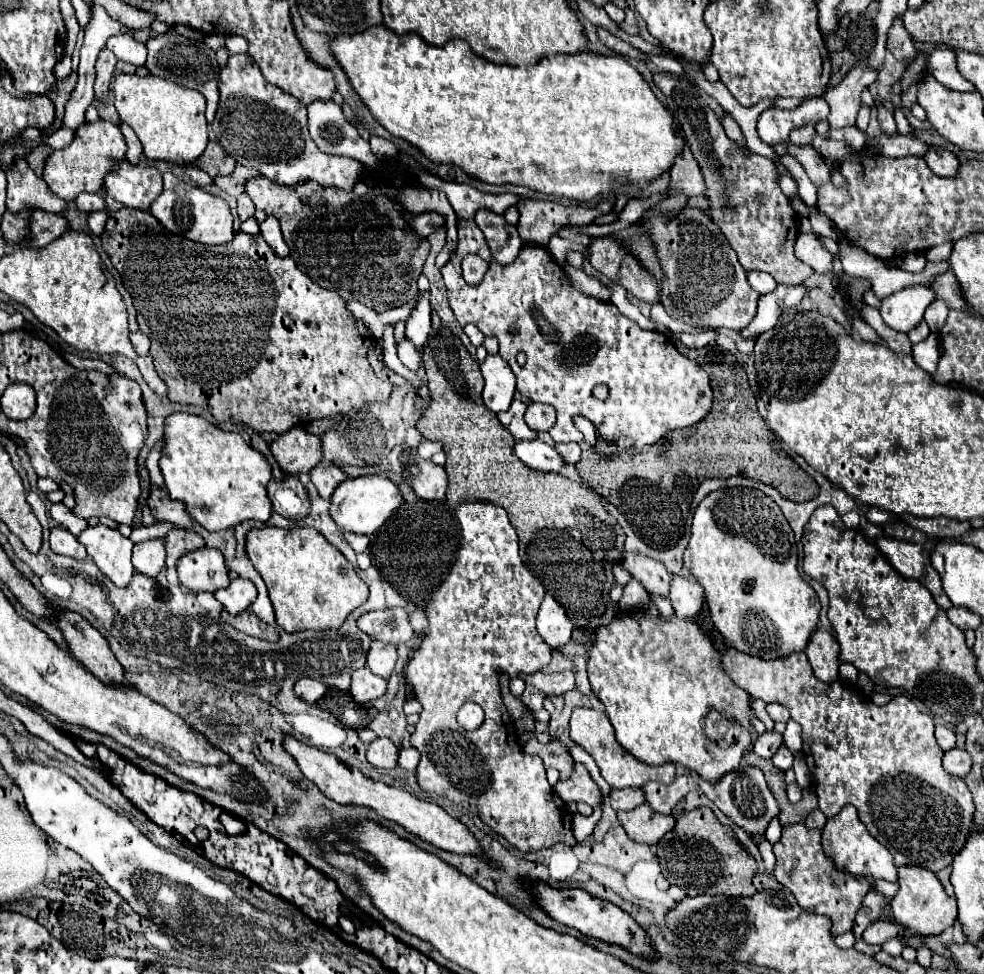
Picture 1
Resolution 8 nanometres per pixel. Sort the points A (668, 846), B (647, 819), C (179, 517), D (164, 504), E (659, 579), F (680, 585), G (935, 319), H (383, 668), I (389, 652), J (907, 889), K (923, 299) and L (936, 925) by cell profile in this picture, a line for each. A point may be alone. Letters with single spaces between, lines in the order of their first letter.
A
B
C D
E
F
G
H I
J L
K

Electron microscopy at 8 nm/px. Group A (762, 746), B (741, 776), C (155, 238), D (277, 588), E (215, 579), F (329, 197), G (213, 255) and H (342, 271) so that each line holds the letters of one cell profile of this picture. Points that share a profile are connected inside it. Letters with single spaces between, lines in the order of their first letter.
A
B
C G
D
E
F H

